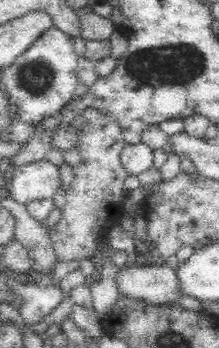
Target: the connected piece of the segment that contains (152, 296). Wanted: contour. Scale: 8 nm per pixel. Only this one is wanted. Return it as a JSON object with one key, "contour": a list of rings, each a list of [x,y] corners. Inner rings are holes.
{"contour":[[[126,264],[115,275],[119,297],[144,300],[157,306],[174,304],[182,297],[176,270],[166,264],[140,267]]]}

